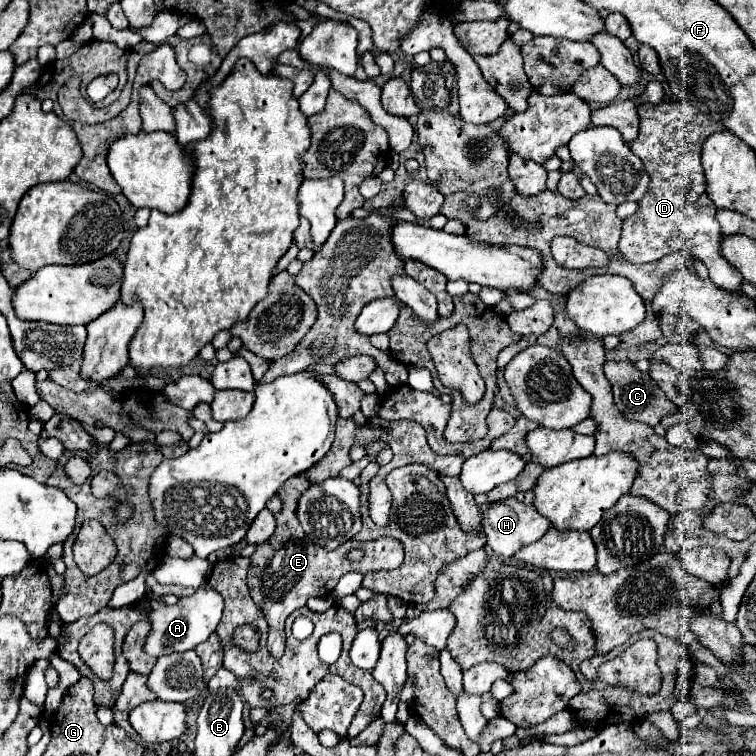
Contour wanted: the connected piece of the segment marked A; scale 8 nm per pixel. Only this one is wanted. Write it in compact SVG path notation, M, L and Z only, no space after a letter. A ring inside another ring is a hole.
M201 584L193 596L187 598L179 598L179 602L175 606L161 606L155 600L149 602L149 610L147 616L151 618L151 634L145 642L147 654L151 656L163 656L163 654L171 654L171 652L185 652L195 648L197 644L205 642L207 636L211 632L215 632L219 620L221 620L221 612L223 612L223 596L213 590L211 584Z

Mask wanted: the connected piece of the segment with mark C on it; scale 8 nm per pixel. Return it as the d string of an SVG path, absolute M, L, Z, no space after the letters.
M605 362L603 372L607 380L613 386L613 398L615 406L621 414L625 414L631 420L645 422L649 426L657 426L663 416L673 414L677 408L665 398L665 394L659 390L659 386L653 382L653 378L647 372L641 372L633 362Z

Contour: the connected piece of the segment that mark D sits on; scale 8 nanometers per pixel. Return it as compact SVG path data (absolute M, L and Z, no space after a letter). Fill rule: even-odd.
M681 100L661 102L659 106L641 104L637 110L641 128L637 140L629 146L643 160L651 182L647 196L639 200L639 212L623 222L619 250L635 264L659 260L675 250L689 252L707 266L709 278L717 288L741 294L743 276L719 254L721 226L715 218L717 208L707 196L707 180L701 168L703 138L723 130L723 126Z

